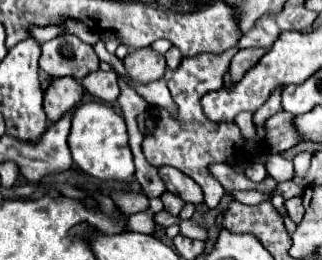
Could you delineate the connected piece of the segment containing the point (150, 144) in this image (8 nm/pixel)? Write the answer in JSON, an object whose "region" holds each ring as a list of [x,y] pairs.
{"region":[[[200,53],[198,57],[184,57],[180,67],[176,71],[168,71],[164,75],[164,81],[168,83],[168,89],[172,93],[174,103],[178,105],[178,119],[170,117],[168,113],[152,113],[156,119],[156,131],[148,137],[144,137],[142,149],[150,165],[172,165],[192,177],[204,191],[204,203],[212,209],[218,205],[218,201],[224,195],[222,185],[208,173],[208,165],[212,163],[224,163],[228,155],[240,155],[244,139],[240,135],[240,129],[236,123],[210,123],[200,107],[202,93],[222,89],[222,75],[228,67],[228,61],[234,53]]]}

